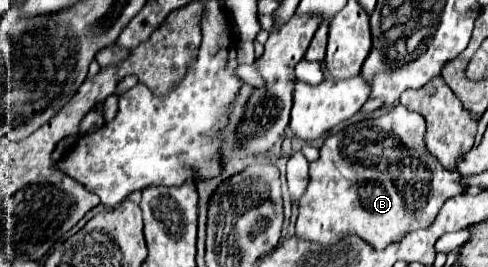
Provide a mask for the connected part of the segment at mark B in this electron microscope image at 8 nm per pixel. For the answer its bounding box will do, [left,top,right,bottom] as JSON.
[296,104,468,250]

